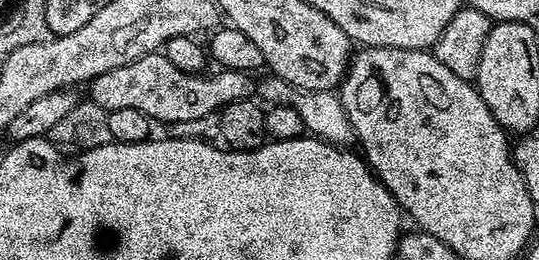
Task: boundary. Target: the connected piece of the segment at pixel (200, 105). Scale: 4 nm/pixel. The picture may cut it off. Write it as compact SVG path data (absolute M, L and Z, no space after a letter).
M162 52L146 53L125 67L113 67L105 75L97 75L89 82L90 104L101 111L112 113L121 107L133 107L150 117L152 122L168 121L171 125L187 125L190 121L203 121L207 116L218 114L229 103L245 101L252 96L253 81L246 73L220 68L219 73L207 77L203 73L186 73L173 67Z

